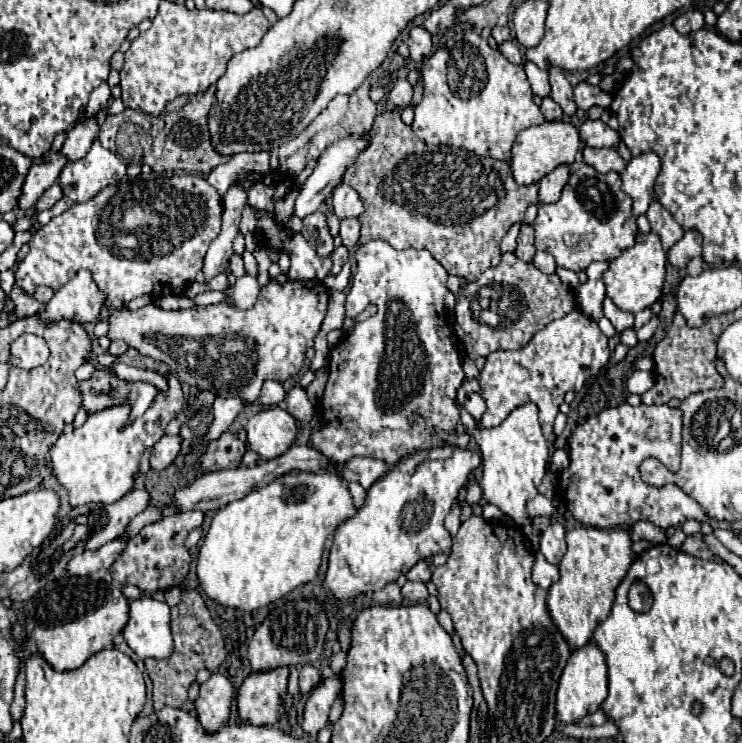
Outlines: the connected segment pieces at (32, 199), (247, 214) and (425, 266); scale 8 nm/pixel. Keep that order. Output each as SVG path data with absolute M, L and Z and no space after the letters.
M61 152L47 154L47 156L51 158L49 162L31 166L27 172L27 180L23 182L23 196L19 196L19 204L17 204L21 210L29 210L39 200L39 196L51 184L55 184L55 180L59 178L59 172L65 166L65 158Z
M245 206L243 208L243 216L241 216L241 226L239 226L239 232L241 234L247 234L247 232L253 232L257 226L257 218L255 218L255 212L251 206Z
M373 240L359 246L355 260L357 270L351 276L347 314L353 318L361 314L369 304L377 306L377 312L371 318L357 322L353 332L331 352L329 382L319 406L323 428L311 432L309 444L321 450L335 464L343 464L355 456L371 456L393 466L397 460L403 460L415 452L447 446L445 440L437 438L437 430L455 434L455 426L459 424L459 408L455 396L465 382L465 374L461 368L459 350L445 320L443 298L449 292L449 274L431 256L431 252L413 248L395 250L383 240Z

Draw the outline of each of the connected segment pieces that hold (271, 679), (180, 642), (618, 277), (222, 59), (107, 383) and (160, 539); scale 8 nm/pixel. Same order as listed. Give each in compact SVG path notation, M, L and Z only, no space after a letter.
M289 668L253 672L237 694L239 716L253 726L273 726L283 716Z
M197 590L183 592L183 600L179 606L171 610L171 628L173 628L173 640L175 650L167 660L145 660L145 670L153 682L153 704L155 710L173 706L181 708L187 700L187 690L195 682L199 668L219 668L219 664L225 660L225 644L223 636L209 616L209 610L205 606L205 600Z
M655 232L639 234L639 240L635 242L635 246L623 250L619 258L611 260L609 270L603 274L603 282L607 288L605 296L611 298L615 302L615 306L623 312L637 314L645 308L651 308L663 290L665 264L667 264L667 254L661 248L659 236Z
M161 2L157 16L153 18L153 24L147 32L141 32L135 42L131 42L131 48L125 54L125 66L121 70L121 90L123 90L123 104L125 108L133 108L145 114L159 116L167 102L175 100L177 96L193 96L197 92L205 92L209 86L213 86L225 72L227 62L231 56L253 48L261 42L265 32L269 30L269 22L263 16L261 8L253 8L251 12L239 16L233 12L223 10L209 10L209 8L185 8L185 4L175 2Z
M95 370L89 380L79 382L81 406L87 416L115 404L127 404L131 408L131 420L141 416L155 402L159 388L149 382L119 382L111 370Z
M175 512L161 522L145 526L135 538L129 540L127 550L119 556L119 560L109 568L109 574L119 586L137 586L147 594L157 590L165 592L173 586L179 586L191 566L191 554L185 548L185 538L193 528L203 524L203 512Z

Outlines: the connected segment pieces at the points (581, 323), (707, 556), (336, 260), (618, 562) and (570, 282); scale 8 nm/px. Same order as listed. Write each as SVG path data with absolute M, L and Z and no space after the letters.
M575 306L567 316L553 320L545 330L537 332L533 336L533 340L523 346L521 350L495 350L487 356L487 362L481 370L481 396L487 402L487 412L481 420L483 428L493 428L499 426L517 406L523 406L525 402L533 402L539 408L539 422L543 428L543 436L547 438L549 446L553 448L555 436L553 436L553 420L559 412L559 406L563 404L563 398L569 390L581 390L583 384L593 376L599 374L601 368L607 366L611 358L611 350L609 350L609 342L607 336L599 330L597 320L583 316L581 310Z
M702 533L687 536L686 540L681 546L681 550L685 554L691 554L691 556L697 556L697 558L703 558L703 560L711 560L713 558L713 552L707 548L707 544L704 539L701 538Z
M337 248L337 250L335 250L335 254L331 256L331 262L333 262L333 266L331 266L331 274L333 274L333 276L337 276L337 274L341 272L343 264L347 262L347 258L349 258L349 254L347 254L345 248Z
M577 526L567 532L567 546L569 550L559 564L561 578L549 588L547 610L569 648L575 650L589 644L601 618L609 616L615 588L627 574L635 554L631 550L629 532L623 528L605 530L595 526Z
M557 268L557 276L563 280L563 284L567 284L569 288L577 288L581 282L579 282L579 278L577 278L577 274L575 272L571 272L571 270L565 270L565 268Z

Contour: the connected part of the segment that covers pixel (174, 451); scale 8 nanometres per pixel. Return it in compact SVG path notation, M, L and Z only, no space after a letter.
M163 436L155 446L153 446L153 454L151 454L151 470L159 472L165 470L167 466L173 464L173 460L177 458L181 450L181 436Z

